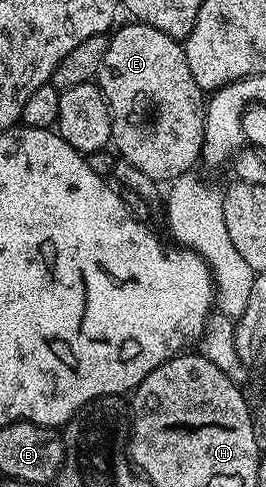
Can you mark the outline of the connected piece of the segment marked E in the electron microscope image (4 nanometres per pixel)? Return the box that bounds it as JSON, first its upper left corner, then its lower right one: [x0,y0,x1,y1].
[96,22,207,181]

